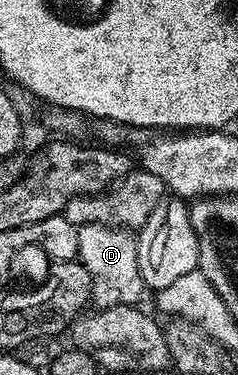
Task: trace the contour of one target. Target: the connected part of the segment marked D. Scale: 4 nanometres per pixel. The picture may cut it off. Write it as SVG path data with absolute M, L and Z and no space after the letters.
M99 223L82 225L78 228L77 234L77 260L83 267L87 267L87 275L91 275L92 304L97 309L110 309L116 305L136 306L140 302L137 300L147 293L137 262L136 236L130 230Z

